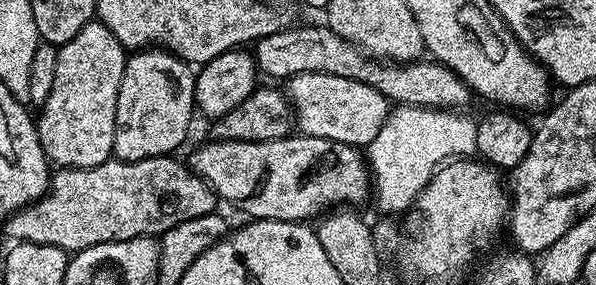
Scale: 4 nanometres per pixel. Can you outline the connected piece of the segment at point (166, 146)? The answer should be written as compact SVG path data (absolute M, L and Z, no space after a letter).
M150 47L134 52L125 62L123 83L119 83L119 103L115 107L115 139L113 157L118 161L142 161L152 157L176 154L177 148L189 133L189 124L195 118L195 83L197 82L190 62L181 60L160 47Z

